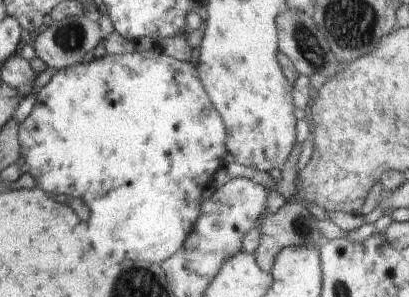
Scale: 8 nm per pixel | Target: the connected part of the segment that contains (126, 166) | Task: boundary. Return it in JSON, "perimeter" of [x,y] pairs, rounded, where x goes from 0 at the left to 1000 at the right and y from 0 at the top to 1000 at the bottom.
{"perimeter":[[[379,152],[350,175],[325,172],[320,182],[257,182],[222,209],[198,209],[144,232],[117,283],[90,310],[86,343],[71,391],[46,414],[46,485],[51,485],[51,549],[66,552],[73,593],[90,609],[90,626],[127,663],[161,670],[174,660],[198,667],[218,694],[222,754],[222,822],[232,822],[232,848],[257,889],[296,889],[301,875],[364,875],[364,886],[394,889],[445,832],[457,791],[472,774],[477,747],[491,721],[496,640],[521,626],[523,586],[550,559],[548,539],[557,505],[550,485],[553,431],[535,377],[506,323],[496,276],[487,269],[482,222],[467,209],[433,202],[423,189],[399,182],[399,162]]]}

